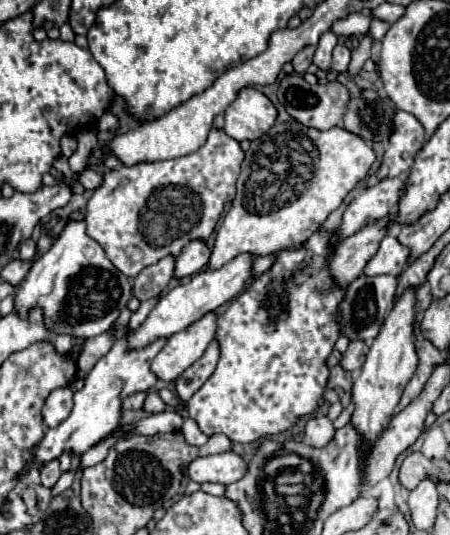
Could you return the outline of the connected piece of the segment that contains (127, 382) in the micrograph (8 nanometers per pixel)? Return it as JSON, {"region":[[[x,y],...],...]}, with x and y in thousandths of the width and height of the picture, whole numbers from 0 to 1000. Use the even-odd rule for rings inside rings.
{"region":[[[278,628],[260,632],[251,650],[193,699],[189,721],[176,733],[167,733],[167,759],[158,766],[158,778],[144,789],[136,789],[131,796],[109,800],[104,811],[96,815],[96,822],[82,834],[73,834],[69,860],[60,864],[47,890],[56,890],[69,875],[87,875],[91,867],[104,867],[109,860],[127,860],[140,845],[153,845],[153,849],[162,845],[167,852],[180,852],[202,834],[211,834],[216,826],[238,819],[247,807],[256,807],[269,796],[273,748],[300,733],[331,729],[336,721],[349,718],[349,703],[331,692],[331,680],[362,647],[367,647],[367,636],[349,636],[318,654],[282,658]]]}

